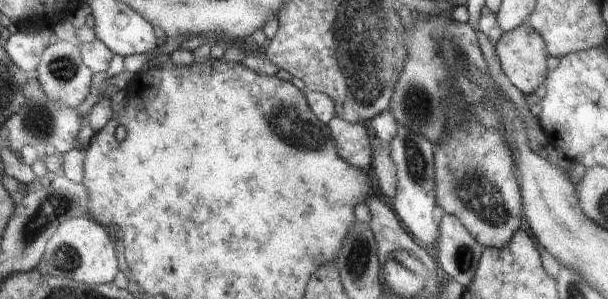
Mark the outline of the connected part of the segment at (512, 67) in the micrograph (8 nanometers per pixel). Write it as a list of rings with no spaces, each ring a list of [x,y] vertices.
[[[530,25],[502,34],[495,50],[502,69],[526,96],[544,83],[546,77],[546,48],[544,38]]]

